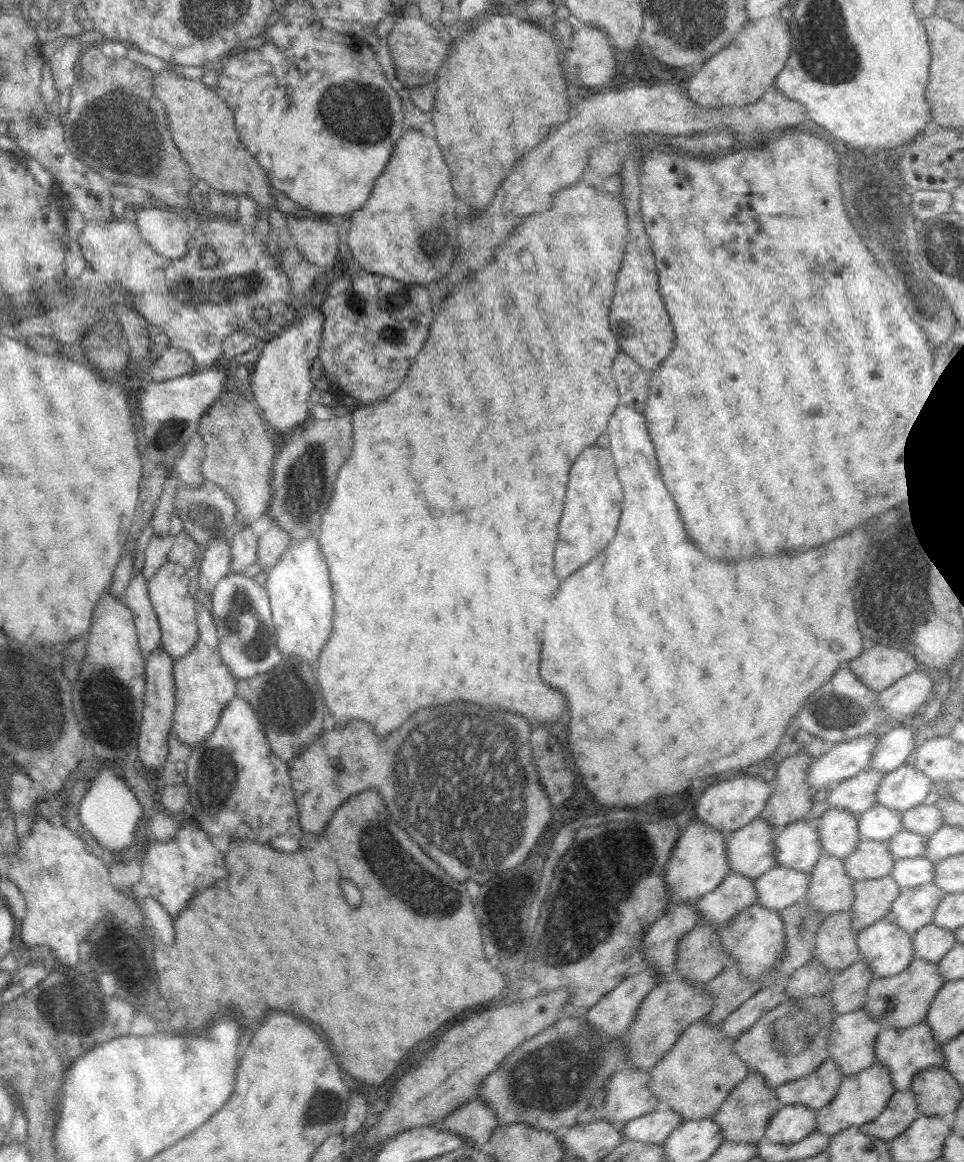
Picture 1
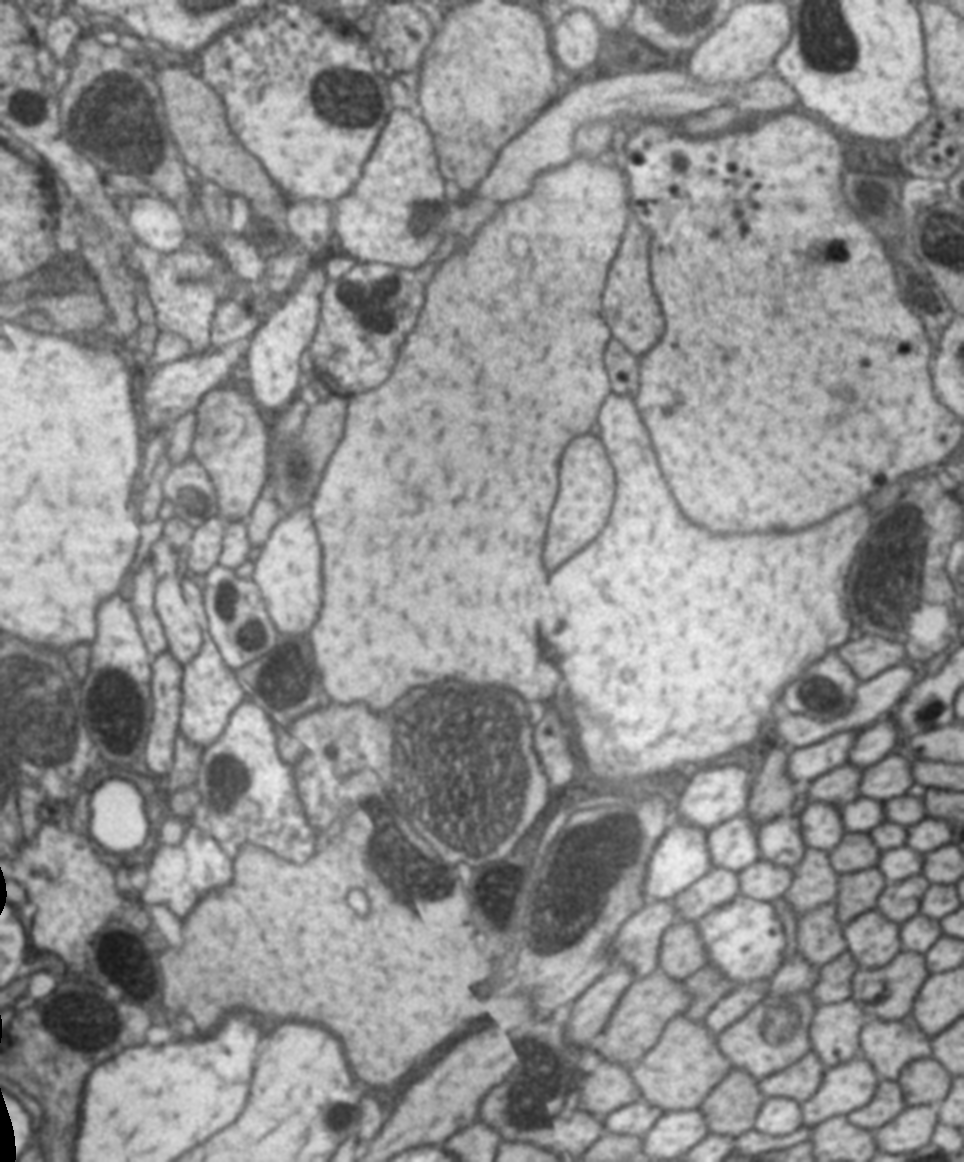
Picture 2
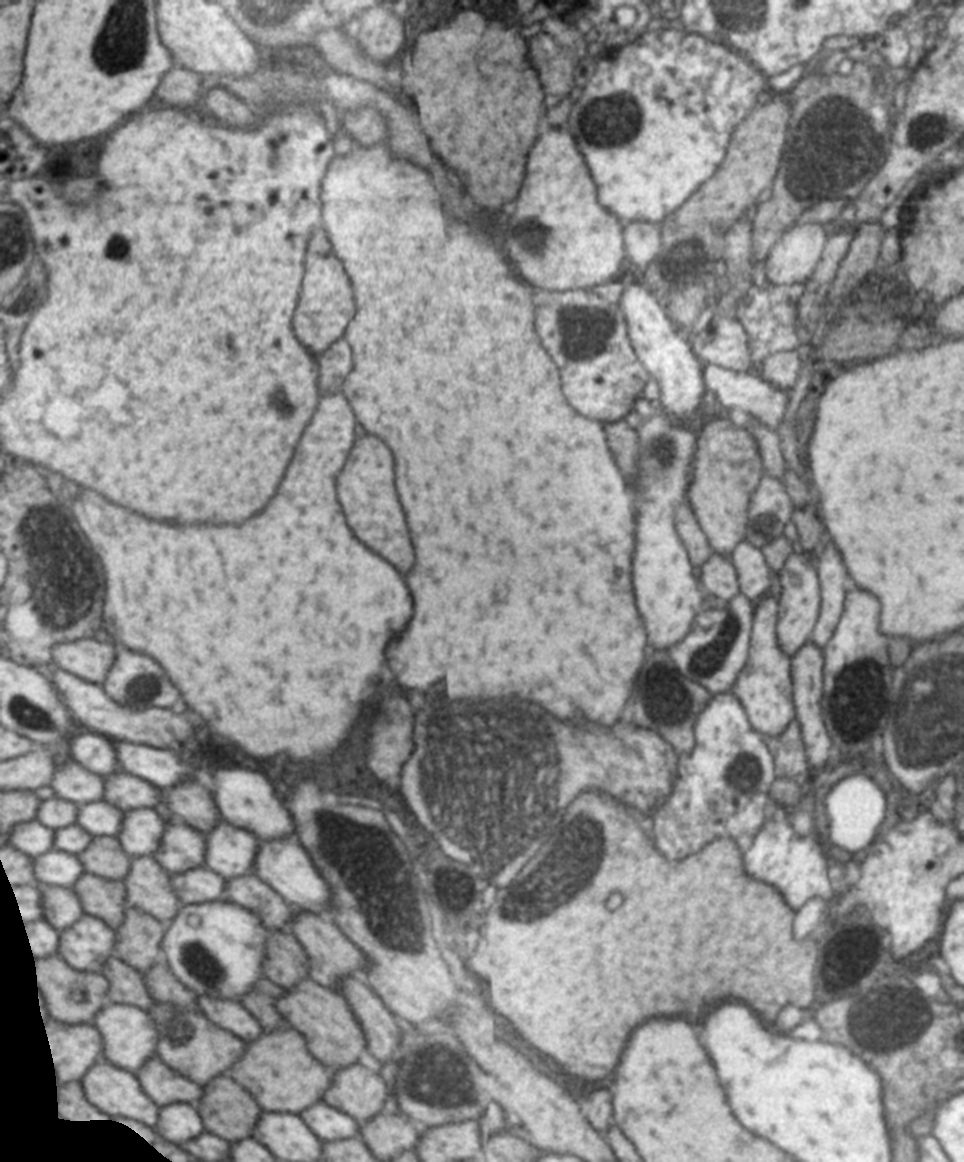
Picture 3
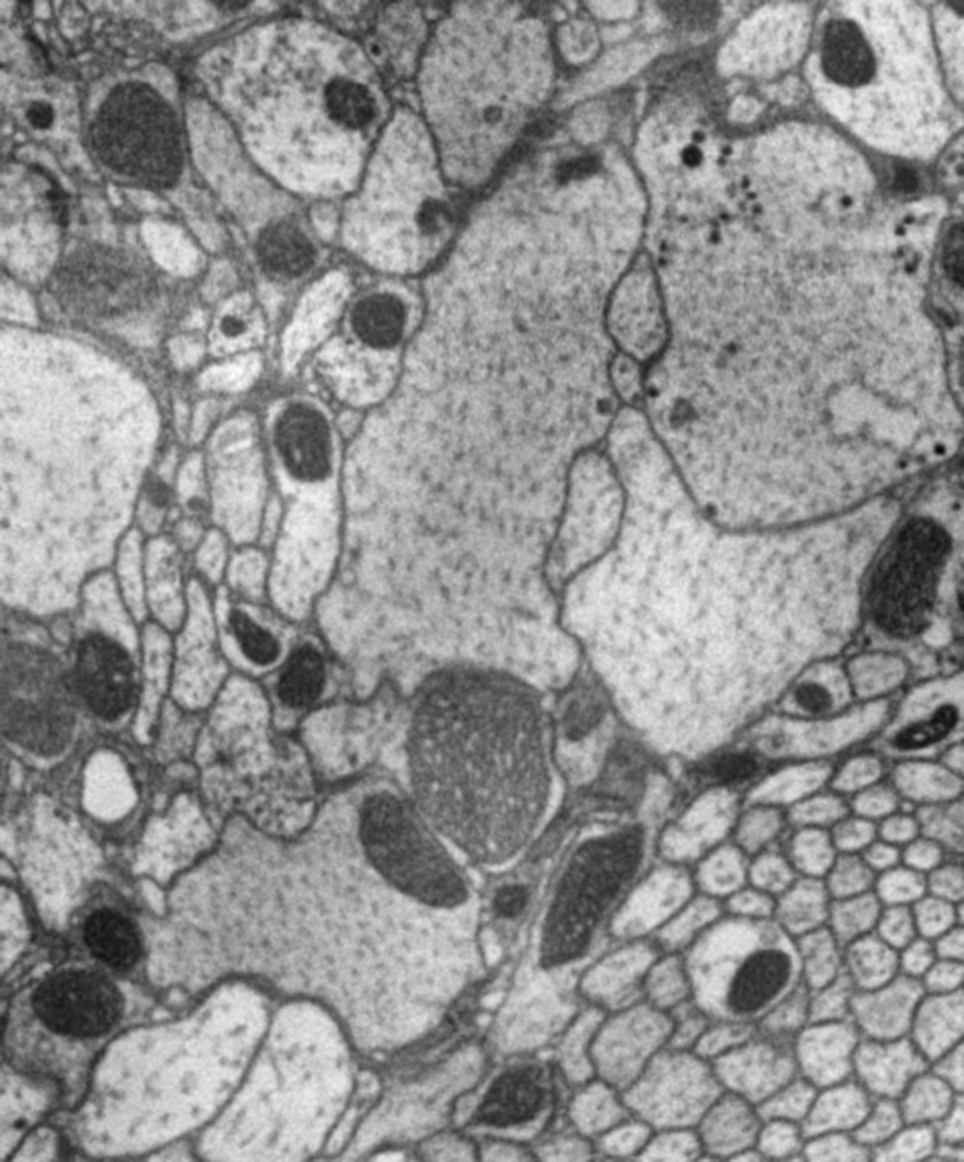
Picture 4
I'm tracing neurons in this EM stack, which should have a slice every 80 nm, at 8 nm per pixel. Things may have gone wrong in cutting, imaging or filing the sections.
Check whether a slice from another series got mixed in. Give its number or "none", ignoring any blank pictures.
none

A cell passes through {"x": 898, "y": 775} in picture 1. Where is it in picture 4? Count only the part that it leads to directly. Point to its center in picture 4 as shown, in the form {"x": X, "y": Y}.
{"x": 878, "y": 801}

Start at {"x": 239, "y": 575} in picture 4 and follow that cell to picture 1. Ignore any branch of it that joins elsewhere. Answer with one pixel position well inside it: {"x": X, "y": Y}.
{"x": 244, "y": 547}

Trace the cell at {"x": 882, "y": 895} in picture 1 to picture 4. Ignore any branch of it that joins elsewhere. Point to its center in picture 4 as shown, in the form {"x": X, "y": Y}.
{"x": 852, "y": 918}

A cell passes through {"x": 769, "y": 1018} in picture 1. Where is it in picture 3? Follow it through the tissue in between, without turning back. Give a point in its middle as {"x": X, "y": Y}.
{"x": 188, "y": 1042}

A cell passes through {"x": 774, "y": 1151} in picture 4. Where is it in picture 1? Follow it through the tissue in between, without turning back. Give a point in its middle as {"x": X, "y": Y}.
{"x": 791, "y": 1123}

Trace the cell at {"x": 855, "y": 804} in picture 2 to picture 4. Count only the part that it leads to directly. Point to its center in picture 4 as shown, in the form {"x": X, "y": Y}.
{"x": 853, "y": 835}

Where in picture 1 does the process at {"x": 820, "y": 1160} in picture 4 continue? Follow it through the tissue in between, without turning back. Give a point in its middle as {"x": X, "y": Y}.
{"x": 851, "y": 1154}

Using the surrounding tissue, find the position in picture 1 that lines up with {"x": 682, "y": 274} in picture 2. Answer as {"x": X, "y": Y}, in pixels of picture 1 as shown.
{"x": 691, "y": 287}

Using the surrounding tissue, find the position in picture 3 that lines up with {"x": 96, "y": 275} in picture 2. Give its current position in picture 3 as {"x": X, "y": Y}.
{"x": 859, "y": 301}

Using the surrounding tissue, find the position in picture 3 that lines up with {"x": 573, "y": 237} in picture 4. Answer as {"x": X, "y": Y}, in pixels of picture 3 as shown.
{"x": 389, "y": 224}

